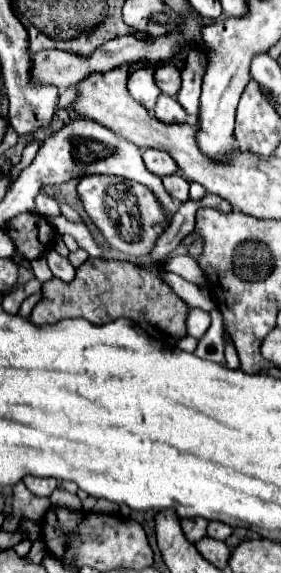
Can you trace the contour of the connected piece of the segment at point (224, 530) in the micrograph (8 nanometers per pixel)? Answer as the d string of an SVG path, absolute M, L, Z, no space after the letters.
M209 522L209 526L207 526L207 536L221 540L221 542L225 542L231 536L231 532L233 532L233 528L223 522Z

